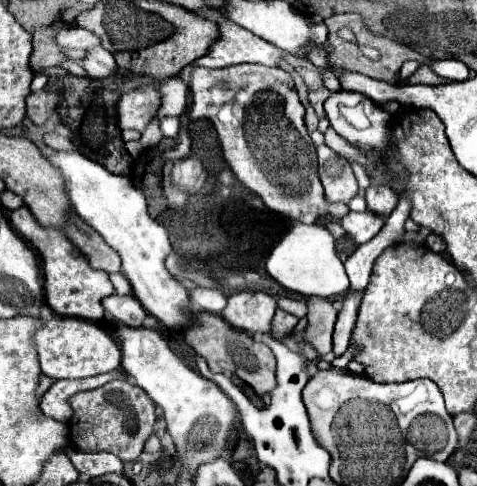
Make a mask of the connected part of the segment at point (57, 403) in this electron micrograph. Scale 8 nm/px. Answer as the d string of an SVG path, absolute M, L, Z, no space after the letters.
M104 373L104 375L80 379L80 381L54 381L52 387L42 395L40 409L44 415L48 415L56 421L68 421L72 417L72 407L68 403L68 399L72 395L76 395L80 391L102 387L104 383L108 383L114 377L116 377L116 373L108 373L108 375Z

